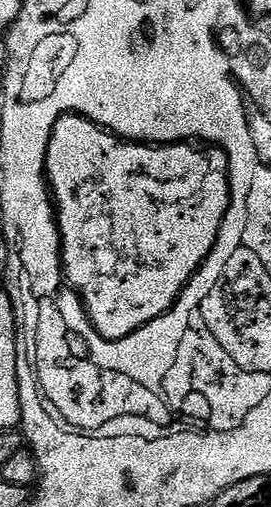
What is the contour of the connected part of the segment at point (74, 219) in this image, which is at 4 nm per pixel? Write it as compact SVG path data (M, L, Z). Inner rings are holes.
M68 118L61 121L57 126L57 133L54 133L47 172L56 192L55 216L57 228L61 231L62 261L69 261L69 277L77 281L77 289L81 289L81 293L85 293L85 301L89 301L89 313L93 313L93 321L97 321L97 333L93 337L99 342L104 342L106 346L123 347L131 343L147 327L151 327L159 317L176 309L181 300L184 300L187 289L191 287L187 283L190 274L203 271L209 261L212 261L213 245L217 241L221 223L229 218L231 207L231 185L234 185L234 177L229 149L165 149L165 145L153 147L141 143L120 145L104 134L99 134L93 126L87 125L84 121L72 121L72 118Z

